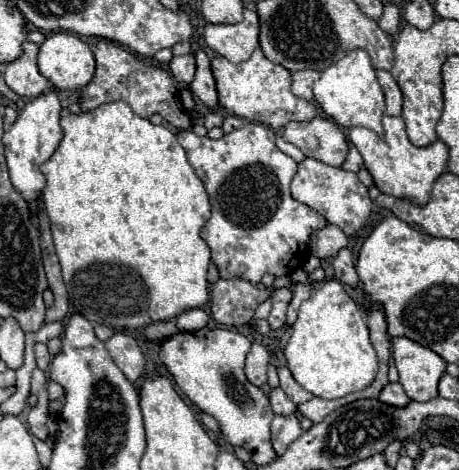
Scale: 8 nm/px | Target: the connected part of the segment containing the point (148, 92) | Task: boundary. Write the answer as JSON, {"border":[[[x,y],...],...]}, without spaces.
{"border":[[[99,40],[93,54],[97,60],[97,70],[93,80],[85,88],[81,88],[79,104],[83,112],[91,112],[105,102],[121,100],[129,104],[131,110],[141,118],[149,118],[151,114],[161,114],[171,126],[181,130],[191,130],[189,112],[183,108],[177,84],[167,70],[159,66],[145,66],[145,62],[141,62],[137,56],[133,56],[131,52],[123,50],[123,46],[113,44],[109,40]]]}

